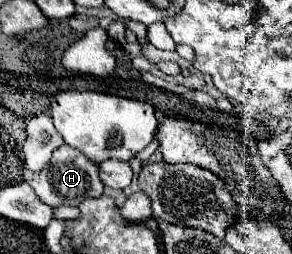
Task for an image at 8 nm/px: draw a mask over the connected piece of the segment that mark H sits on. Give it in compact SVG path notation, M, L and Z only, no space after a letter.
M63 144L53 152L49 164L33 176L31 186L45 204L53 206L79 206L83 200L97 198L103 194L103 182L99 180L97 164L87 160L85 154L81 154L77 148L71 148L67 144Z

